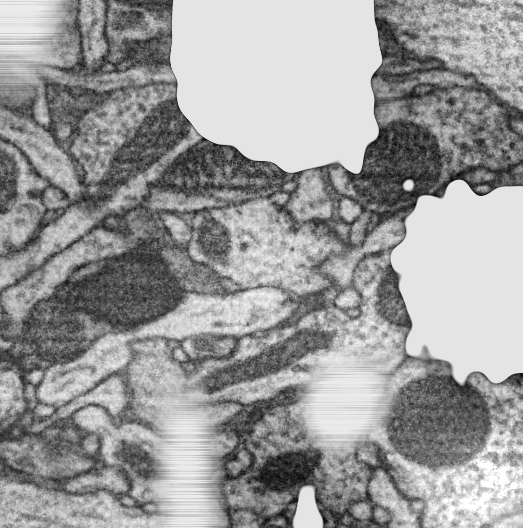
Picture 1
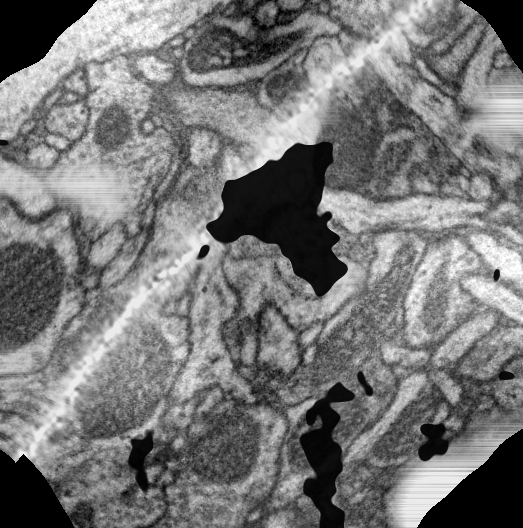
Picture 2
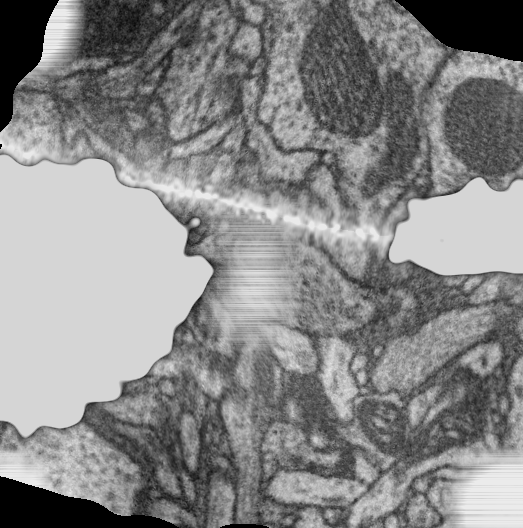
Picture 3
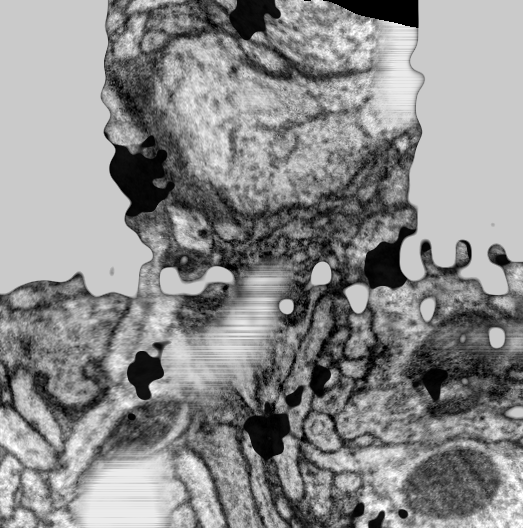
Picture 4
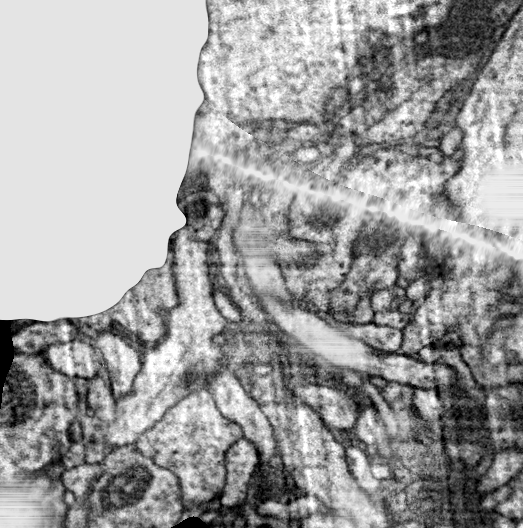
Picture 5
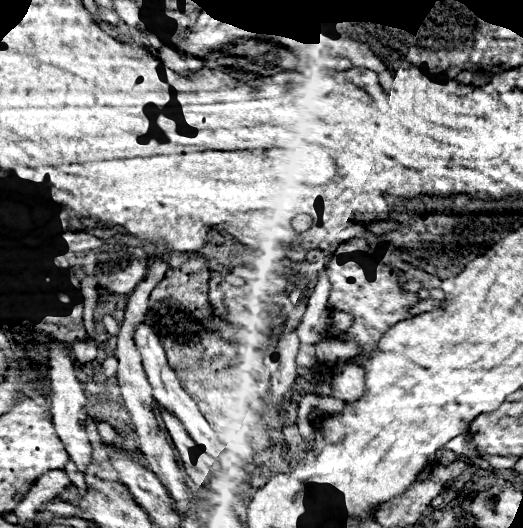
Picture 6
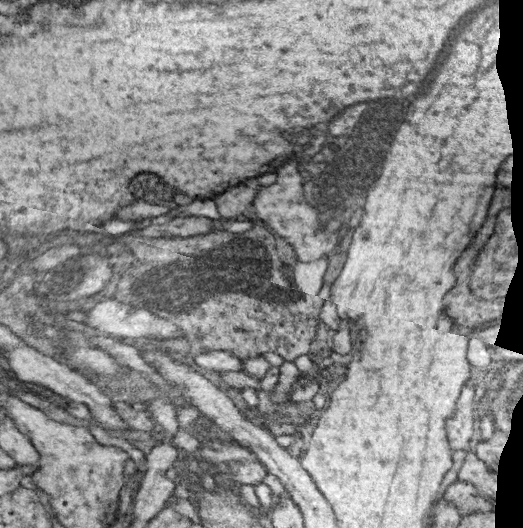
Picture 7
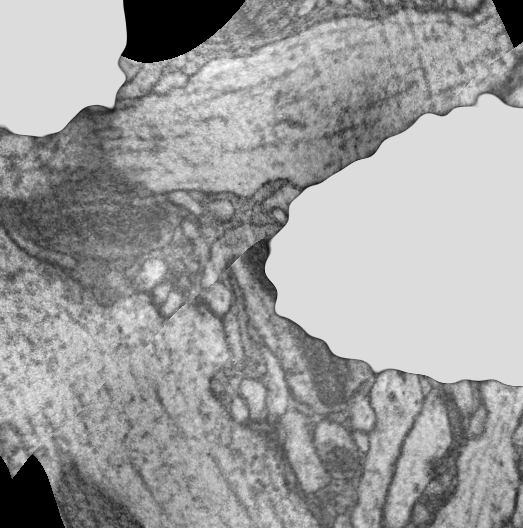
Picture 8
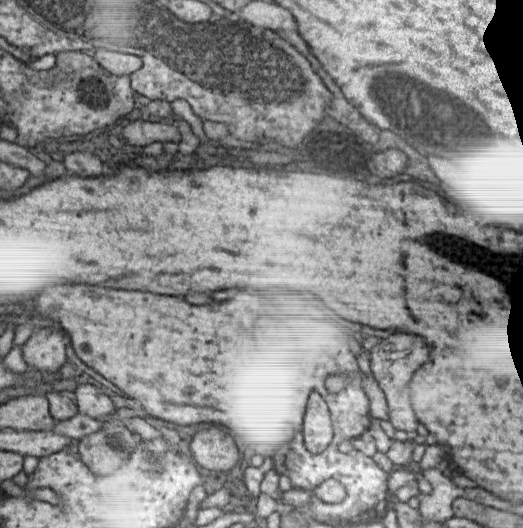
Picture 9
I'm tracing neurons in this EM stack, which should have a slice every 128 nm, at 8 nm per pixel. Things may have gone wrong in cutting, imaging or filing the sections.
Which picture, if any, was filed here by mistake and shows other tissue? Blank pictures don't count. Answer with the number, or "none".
9

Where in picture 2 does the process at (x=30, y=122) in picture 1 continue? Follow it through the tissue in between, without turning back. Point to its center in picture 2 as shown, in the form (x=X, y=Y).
(x=354, y=213)

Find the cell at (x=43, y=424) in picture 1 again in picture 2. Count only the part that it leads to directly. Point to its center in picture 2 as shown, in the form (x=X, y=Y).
(x=283, y=90)

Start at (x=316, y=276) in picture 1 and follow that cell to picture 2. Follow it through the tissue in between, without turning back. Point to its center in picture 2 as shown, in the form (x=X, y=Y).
(x=255, y=284)

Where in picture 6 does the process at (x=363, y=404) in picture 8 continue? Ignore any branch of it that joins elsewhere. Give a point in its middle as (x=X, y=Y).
(x=169, y=394)

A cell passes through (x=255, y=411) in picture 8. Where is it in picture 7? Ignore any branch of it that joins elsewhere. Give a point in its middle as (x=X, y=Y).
(x=138, y=209)

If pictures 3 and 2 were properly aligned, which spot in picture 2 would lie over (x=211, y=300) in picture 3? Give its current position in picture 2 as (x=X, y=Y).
(x=384, y=256)

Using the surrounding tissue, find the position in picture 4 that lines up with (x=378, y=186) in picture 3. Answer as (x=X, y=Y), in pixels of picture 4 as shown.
(x=350, y=417)

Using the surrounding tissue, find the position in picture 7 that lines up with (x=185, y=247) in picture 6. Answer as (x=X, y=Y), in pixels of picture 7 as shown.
(x=115, y=211)

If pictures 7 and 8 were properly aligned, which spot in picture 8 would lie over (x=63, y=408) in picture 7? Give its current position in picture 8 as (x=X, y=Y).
(x=459, y=403)

